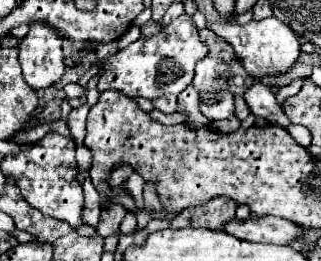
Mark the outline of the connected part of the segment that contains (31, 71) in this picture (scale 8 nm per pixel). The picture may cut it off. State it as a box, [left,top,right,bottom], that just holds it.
[19,22,65,88]

